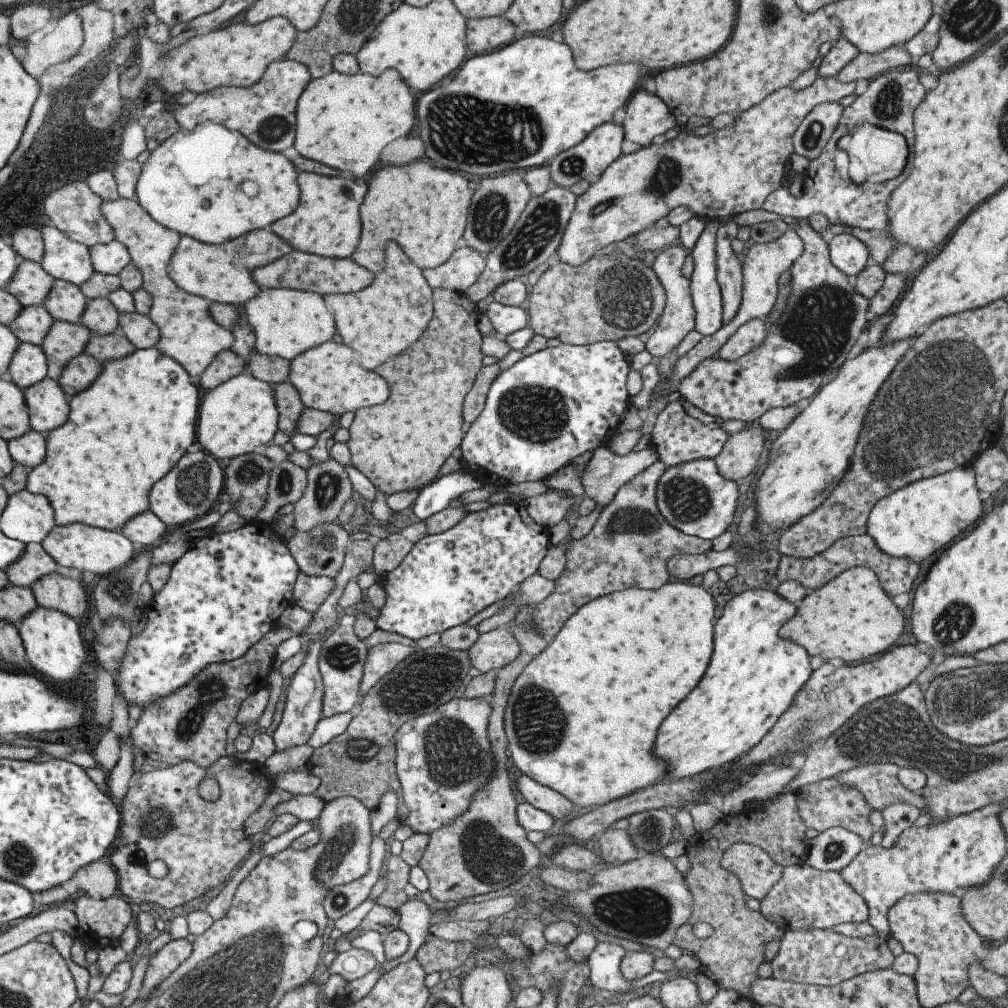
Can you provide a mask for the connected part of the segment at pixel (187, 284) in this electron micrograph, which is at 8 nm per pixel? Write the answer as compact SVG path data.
M253 230L247 232L231 242L222 242L217 245L209 245L198 242L187 236L180 236L175 252L170 257L168 263L168 278L184 293L204 299L213 303L227 303L232 306L241 306L247 302L249 298L255 298L261 288L255 284L251 272L258 269L257 266L265 266L275 260L285 256L291 249L290 244L279 240L275 234L271 234L269 230Z

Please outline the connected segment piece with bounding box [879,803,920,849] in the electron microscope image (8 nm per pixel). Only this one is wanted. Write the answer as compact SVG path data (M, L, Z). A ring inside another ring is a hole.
M903 803L890 804L880 811L884 822L885 834L879 846L881 848L891 848L899 834L919 817L919 810L911 805Z

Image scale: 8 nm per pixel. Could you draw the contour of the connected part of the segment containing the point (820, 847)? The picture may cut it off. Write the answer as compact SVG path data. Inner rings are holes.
M833 826L807 841L803 862L813 869L839 871L845 868L863 848L863 842L857 834Z

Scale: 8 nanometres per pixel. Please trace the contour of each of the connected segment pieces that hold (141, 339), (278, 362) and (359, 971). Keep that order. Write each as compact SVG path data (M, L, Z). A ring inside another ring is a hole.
M134 311L119 313L118 316L118 328L135 350L156 346L158 329L151 323L147 315L141 315Z
M251 350L249 362L246 364L248 372L259 380L272 384L281 384L287 381L289 361L284 358L261 356L256 350Z
M351 948L347 952L337 953L333 962L324 971L327 971L329 976L339 976L346 983L354 979L361 978L369 973L377 966L375 958L362 949Z

